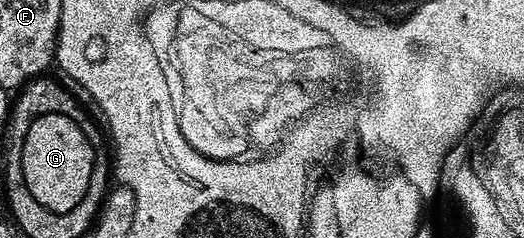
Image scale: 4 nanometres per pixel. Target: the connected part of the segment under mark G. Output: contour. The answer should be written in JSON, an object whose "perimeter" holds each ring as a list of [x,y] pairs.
{"perimeter":[[[45,115],[40,119],[34,120],[33,124],[29,127],[29,132],[25,135],[24,146],[21,148],[21,171],[24,172],[25,185],[29,192],[32,193],[32,197],[36,201],[37,205],[44,205],[45,208],[52,210],[54,213],[69,212],[70,209],[82,207],[84,205],[83,197],[87,194],[87,189],[91,186],[91,177],[95,174],[95,150],[91,147],[91,139],[88,133],[82,130],[78,124],[67,116],[61,115]]]}

